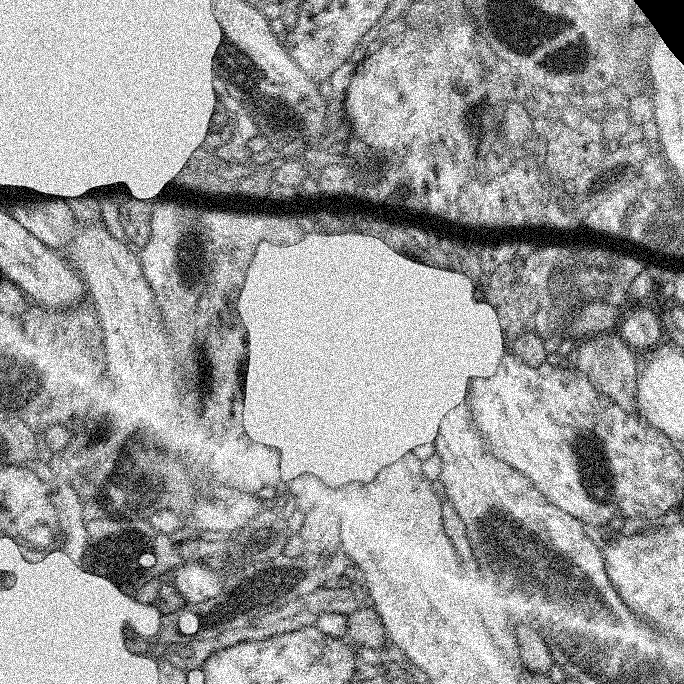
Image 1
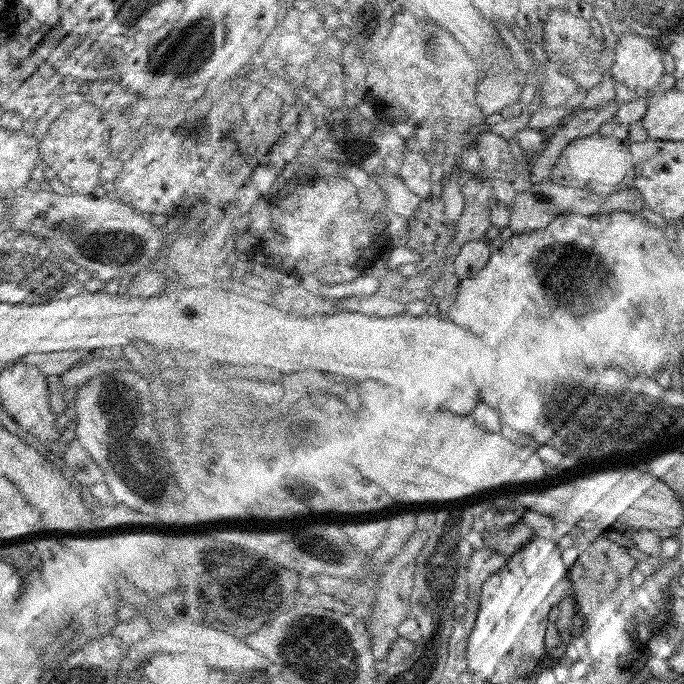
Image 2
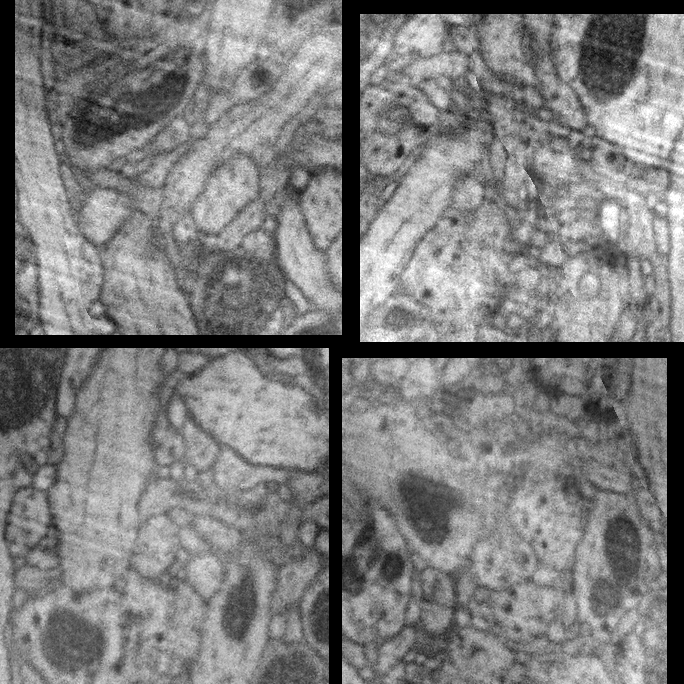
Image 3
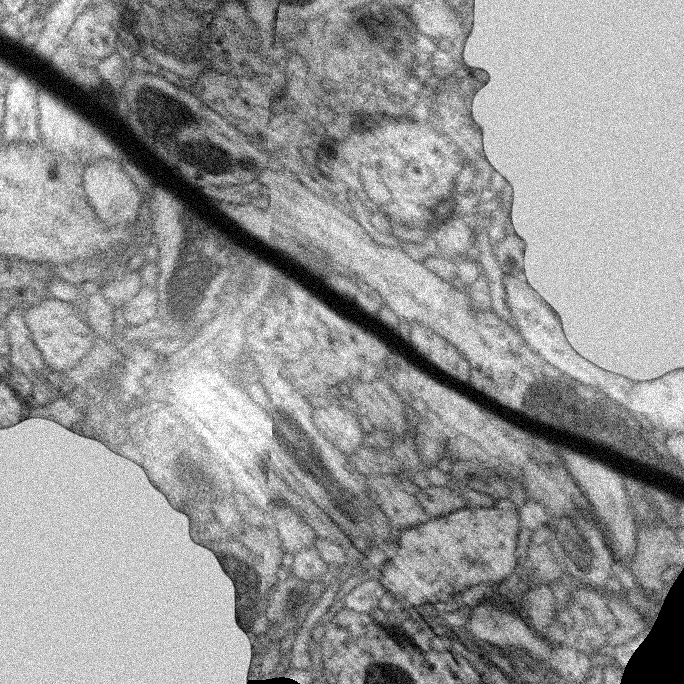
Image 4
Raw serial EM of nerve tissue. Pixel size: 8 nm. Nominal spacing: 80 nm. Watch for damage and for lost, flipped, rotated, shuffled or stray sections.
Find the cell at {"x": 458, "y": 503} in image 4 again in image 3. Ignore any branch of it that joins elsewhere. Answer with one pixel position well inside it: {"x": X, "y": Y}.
{"x": 202, "y": 448}

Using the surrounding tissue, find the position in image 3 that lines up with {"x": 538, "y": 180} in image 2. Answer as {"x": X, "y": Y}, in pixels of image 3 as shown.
{"x": 528, "y": 101}

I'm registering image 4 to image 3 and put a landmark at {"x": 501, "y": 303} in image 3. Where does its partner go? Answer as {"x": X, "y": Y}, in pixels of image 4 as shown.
{"x": 477, "y": 83}

